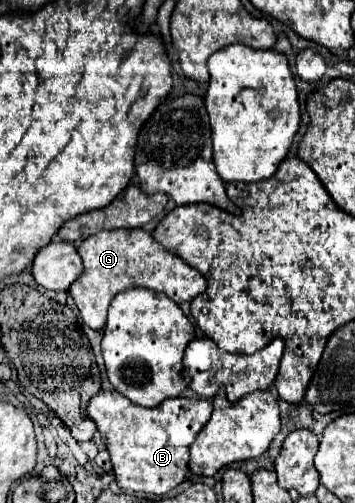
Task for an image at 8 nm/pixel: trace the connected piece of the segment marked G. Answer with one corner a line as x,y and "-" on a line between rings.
142,228
98,232
78,244
78,254
84,262
84,274
70,286
68,292
74,298
82,320
94,330
102,330
112,298
128,288
150,288
182,304
202,294
208,286
206,278
198,270
182,262
176,254
170,254

